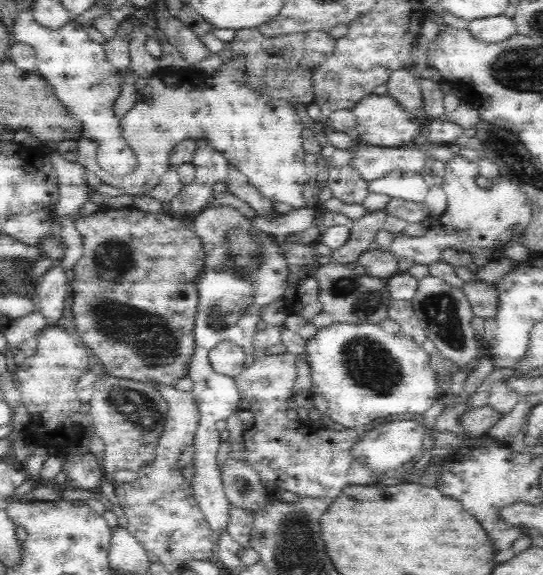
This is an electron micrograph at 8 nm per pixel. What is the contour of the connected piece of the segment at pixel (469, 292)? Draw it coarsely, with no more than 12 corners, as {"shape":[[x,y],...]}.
{"shape":[[465,283],[463,291],[475,317],[495,319],[497,285]]}

